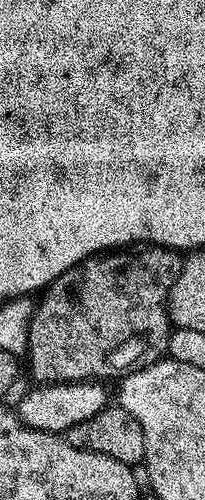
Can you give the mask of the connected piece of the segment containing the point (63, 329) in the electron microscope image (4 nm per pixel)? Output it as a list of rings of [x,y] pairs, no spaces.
[[[143,242],[89,256],[60,274],[60,278],[53,280],[50,287],[45,289],[41,297],[42,304],[40,300],[30,320],[26,351],[30,372],[38,379],[35,381],[39,385],[51,382],[94,382],[102,378],[98,376],[117,377],[163,359],[167,355],[166,347],[172,331],[170,313],[167,311],[168,301],[176,278],[180,278],[183,259],[181,251]]]

